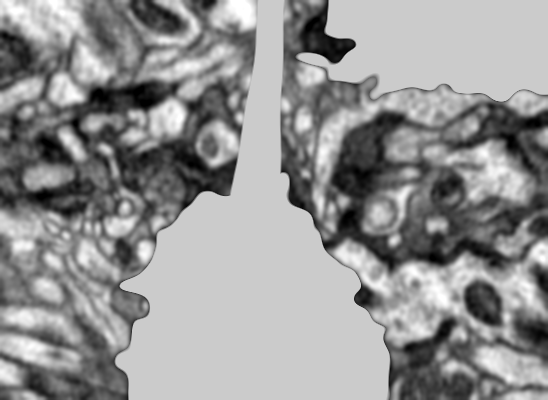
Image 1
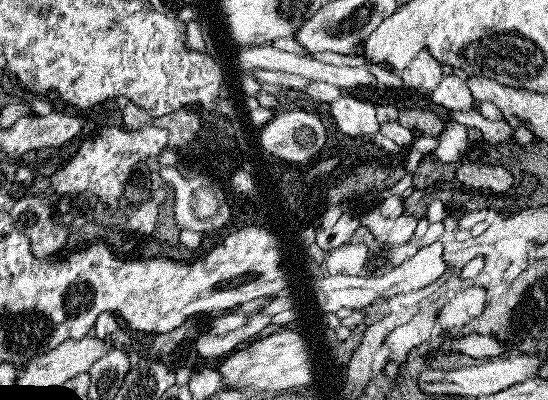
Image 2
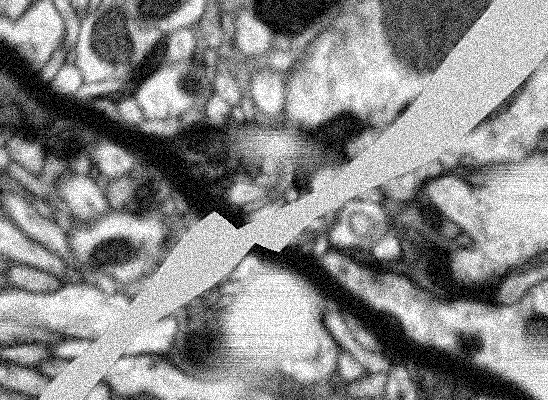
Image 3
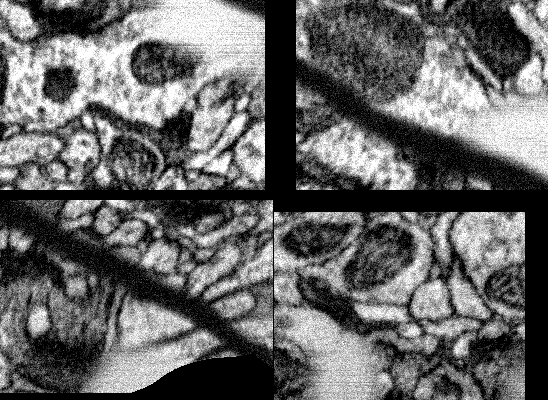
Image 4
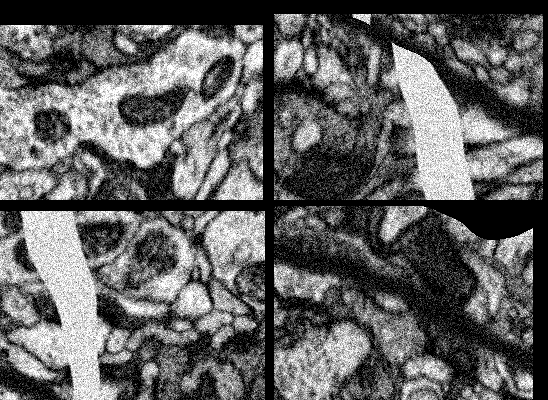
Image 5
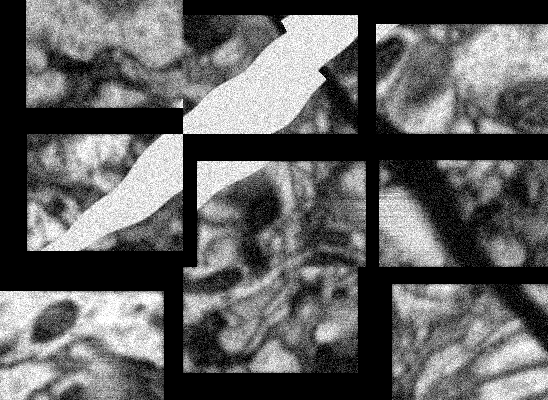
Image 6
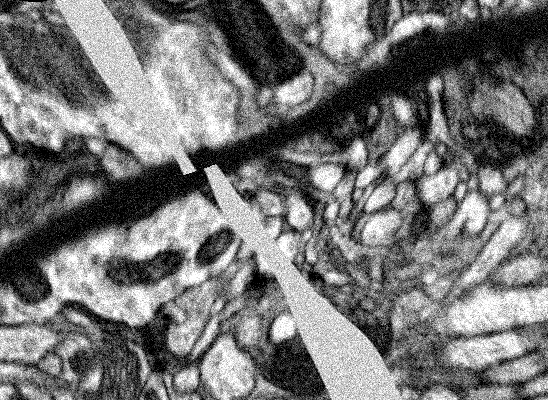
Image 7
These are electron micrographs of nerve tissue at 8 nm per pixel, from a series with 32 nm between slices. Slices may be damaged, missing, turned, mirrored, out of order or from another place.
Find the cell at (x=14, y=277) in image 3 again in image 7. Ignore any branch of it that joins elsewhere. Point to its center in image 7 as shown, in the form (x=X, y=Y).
(x=528, y=269)

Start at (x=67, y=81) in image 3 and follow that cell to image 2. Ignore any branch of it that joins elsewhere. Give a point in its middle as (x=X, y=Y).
(x=454, y=92)

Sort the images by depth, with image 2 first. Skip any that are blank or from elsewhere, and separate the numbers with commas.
2, 1, 6, 7, 5, 4, 3

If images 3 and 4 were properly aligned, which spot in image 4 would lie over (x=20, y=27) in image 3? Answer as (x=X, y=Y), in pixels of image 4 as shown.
(x=504, y=223)

